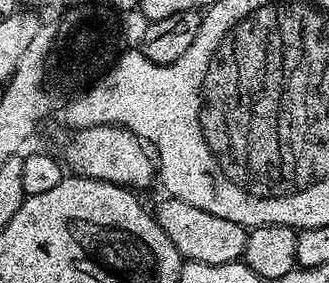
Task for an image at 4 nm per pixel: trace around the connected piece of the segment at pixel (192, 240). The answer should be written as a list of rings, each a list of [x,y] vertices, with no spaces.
[[[169,197],[156,210],[156,218],[160,229],[168,233],[172,245],[182,254],[183,260],[191,263],[207,263],[208,265],[224,265],[239,262],[246,254],[247,228],[236,221],[228,221],[225,217],[216,217],[216,213],[208,213],[204,209],[196,209],[196,205],[188,205],[188,201],[180,201]]]

